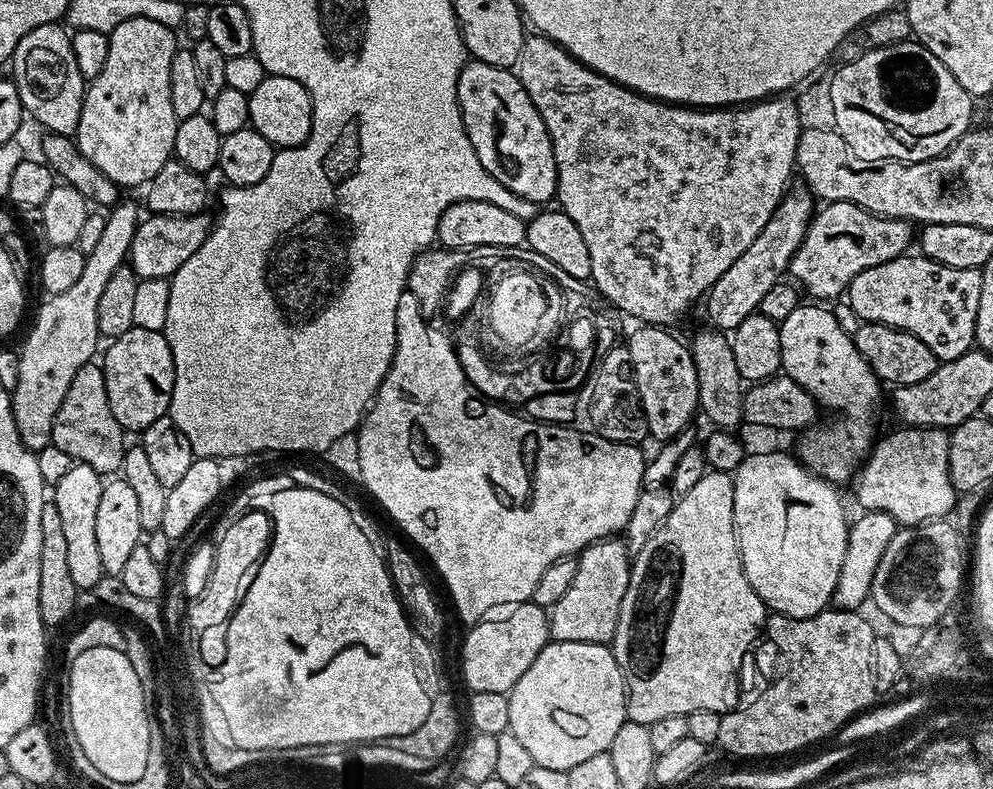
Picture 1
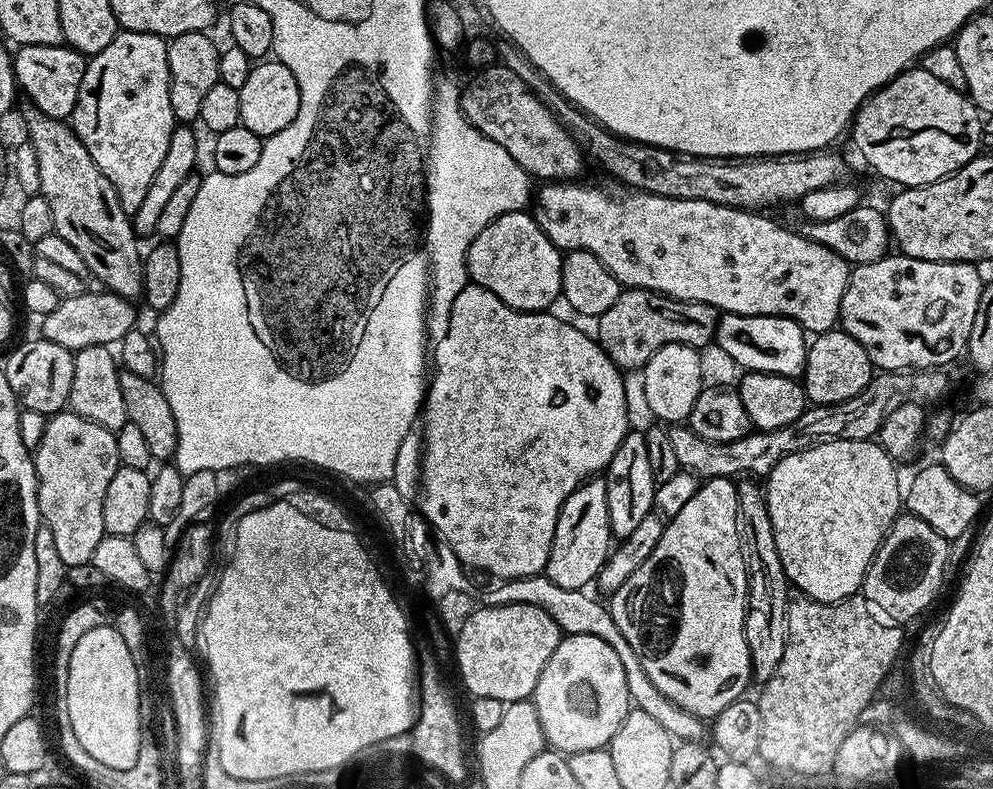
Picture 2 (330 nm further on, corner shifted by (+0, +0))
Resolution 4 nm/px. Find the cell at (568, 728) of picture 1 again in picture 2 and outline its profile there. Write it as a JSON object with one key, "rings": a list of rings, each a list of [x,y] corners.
{"rings":[[[590,634],[564,636],[536,683],[534,703],[545,741],[561,754],[607,748],[630,710],[626,675],[612,646]]]}

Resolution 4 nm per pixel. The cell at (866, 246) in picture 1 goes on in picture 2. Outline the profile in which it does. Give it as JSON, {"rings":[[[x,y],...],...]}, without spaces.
{"rings":[[[557,180],[555,182],[544,182],[539,185],[540,189],[534,192],[534,215],[536,225],[550,238],[554,247],[564,252],[574,250],[586,250],[614,274],[614,278],[624,288],[641,288],[651,292],[660,292],[675,300],[689,300],[690,302],[702,302],[710,304],[721,313],[733,312],[739,316],[785,316],[804,327],[805,333],[819,334],[830,331],[837,327],[840,319],[840,303],[842,294],[846,294],[846,286],[850,275],[850,266],[834,250],[822,246],[818,242],[808,240],[800,235],[799,231],[783,228],[776,220],[771,220],[768,214],[761,214],[756,210],[745,210],[743,208],[731,208],[725,204],[715,204],[705,200],[679,200],[669,196],[655,196],[649,192],[638,192],[635,190],[619,190],[611,192],[608,188],[599,188],[596,184],[580,184],[581,182],[569,182]]]}

